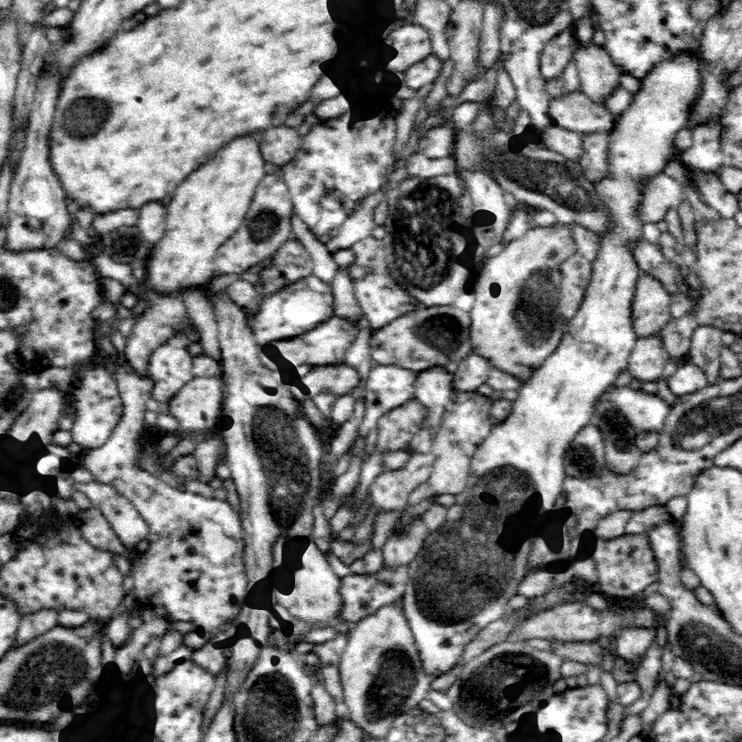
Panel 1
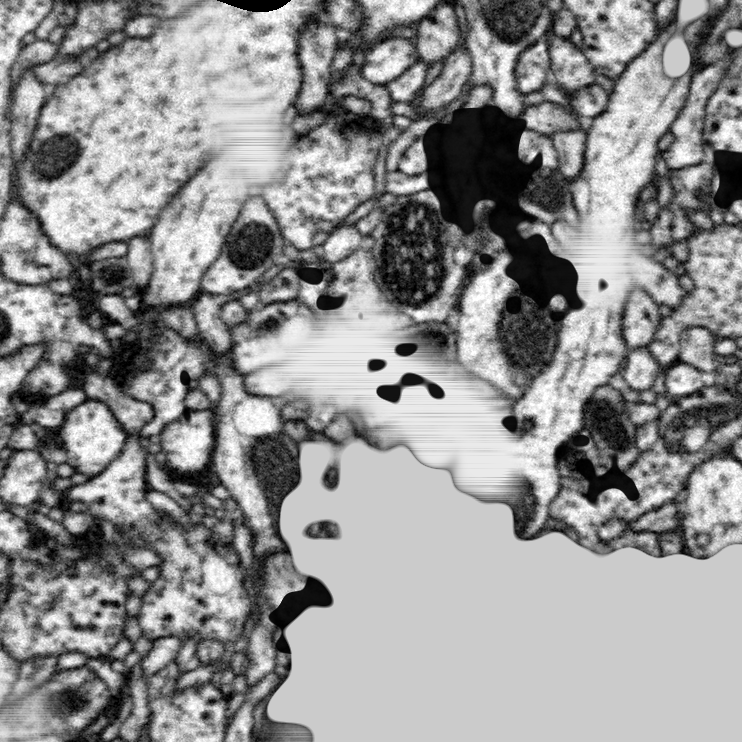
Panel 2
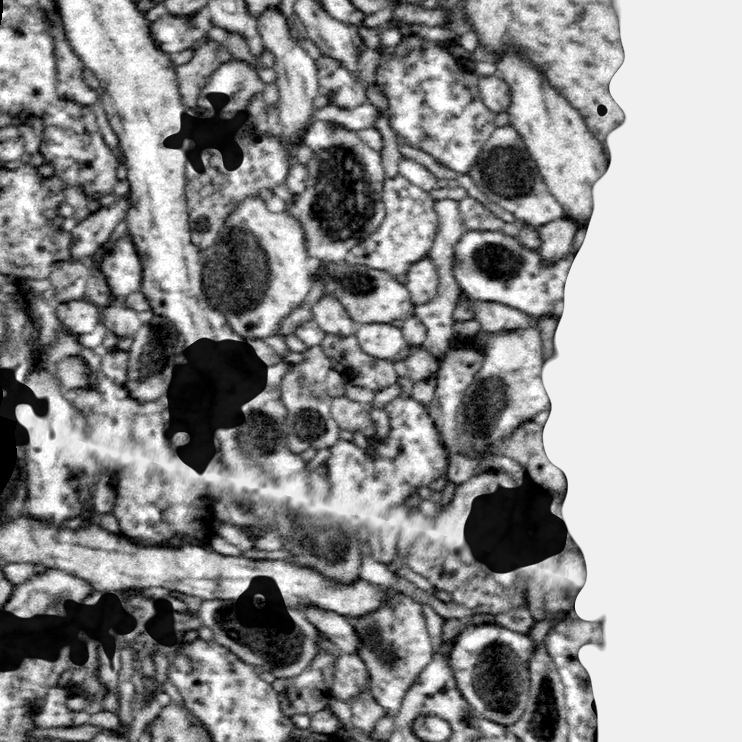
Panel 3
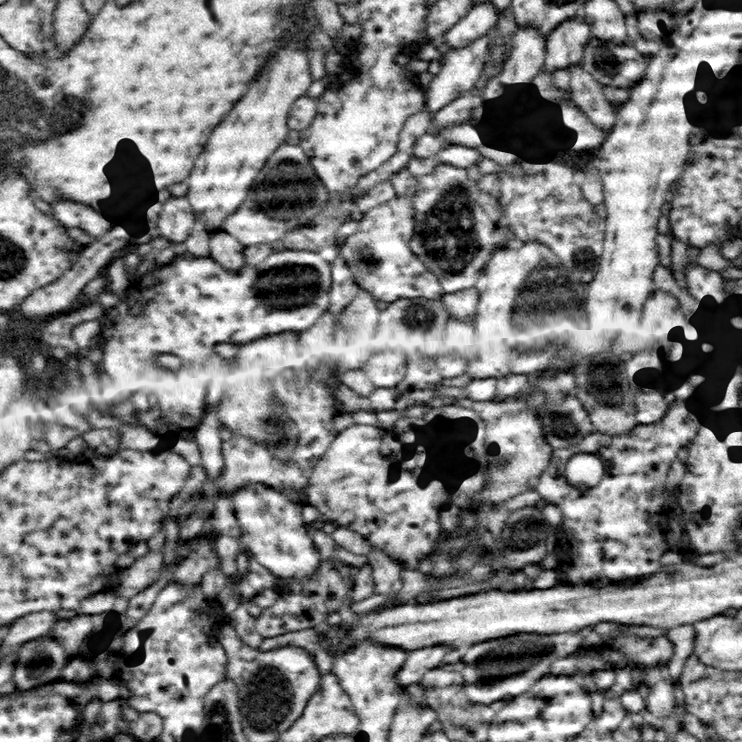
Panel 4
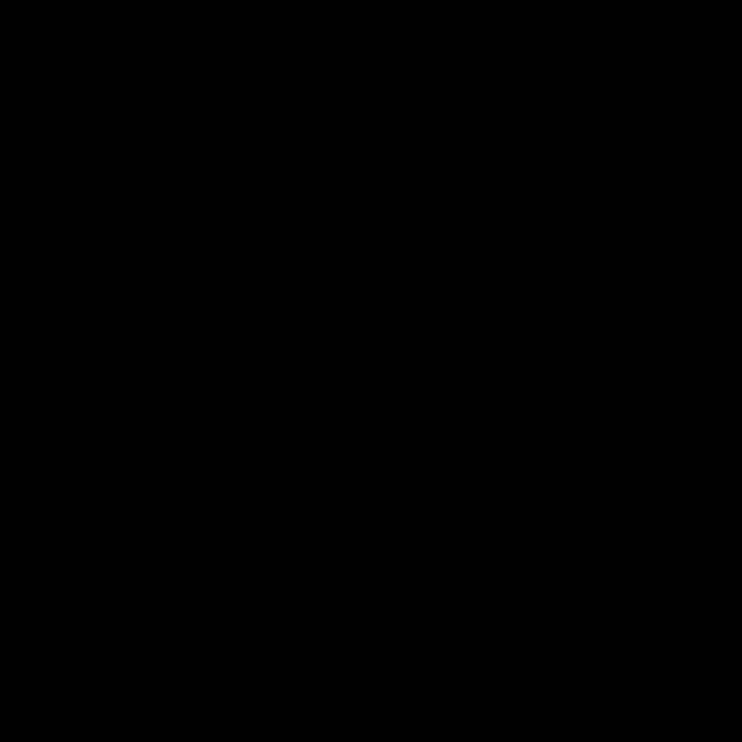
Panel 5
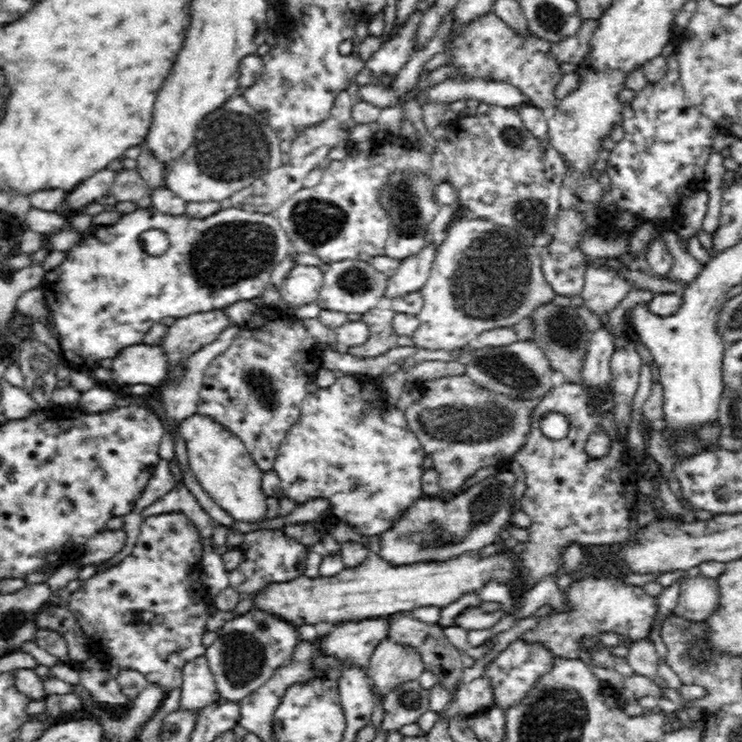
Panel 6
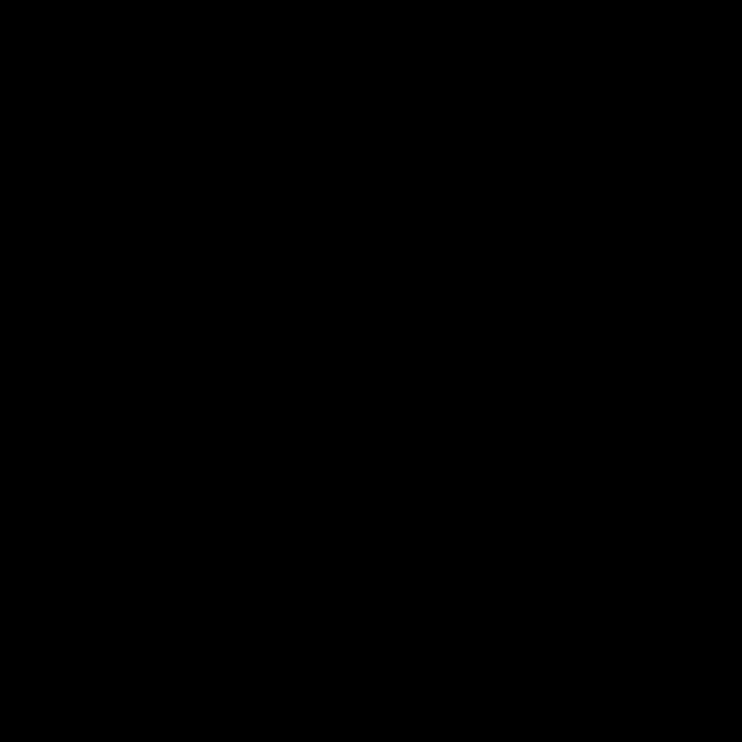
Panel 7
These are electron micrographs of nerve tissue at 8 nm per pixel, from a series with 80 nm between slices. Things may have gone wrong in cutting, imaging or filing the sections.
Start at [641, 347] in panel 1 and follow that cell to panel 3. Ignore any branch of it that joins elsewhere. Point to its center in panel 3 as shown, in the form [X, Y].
[124, 321]

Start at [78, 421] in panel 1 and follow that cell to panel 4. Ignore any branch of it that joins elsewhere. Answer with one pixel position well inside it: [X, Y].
[183, 310]

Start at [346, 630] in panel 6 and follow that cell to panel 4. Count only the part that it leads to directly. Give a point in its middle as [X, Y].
[424, 660]

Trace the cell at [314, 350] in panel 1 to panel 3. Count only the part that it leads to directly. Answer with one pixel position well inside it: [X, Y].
[496, 318]

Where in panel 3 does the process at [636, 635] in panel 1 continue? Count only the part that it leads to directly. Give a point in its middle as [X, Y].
[142, 611]

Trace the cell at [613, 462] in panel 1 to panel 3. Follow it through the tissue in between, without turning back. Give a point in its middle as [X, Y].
[158, 352]

